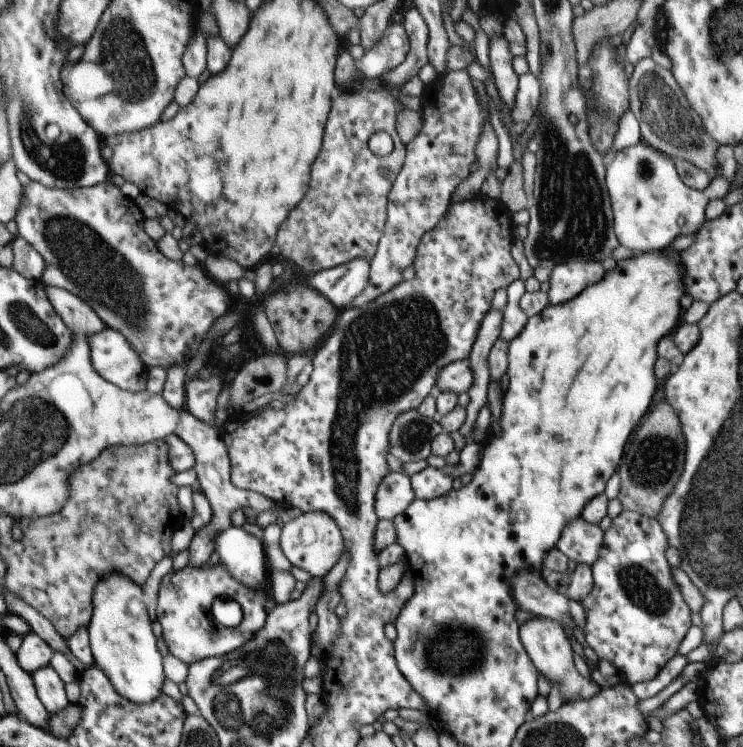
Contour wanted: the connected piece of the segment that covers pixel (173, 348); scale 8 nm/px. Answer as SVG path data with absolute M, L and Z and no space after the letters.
M31 180L28 184L21 184L21 202L13 221L17 225L17 235L45 262L40 282L67 290L87 302L106 328L117 330L127 340L148 369L153 366L168 369L189 361L213 322L227 314L235 302L223 286L205 276L200 263L173 262L163 256L144 232L145 216L139 212L133 198L124 195L111 182L65 190L48 188Z

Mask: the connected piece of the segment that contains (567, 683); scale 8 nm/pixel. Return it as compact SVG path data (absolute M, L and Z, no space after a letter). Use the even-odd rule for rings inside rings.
M535 616L531 620L525 620L525 622L519 624L518 636L519 642L521 642L529 660L535 666L535 670L551 686L557 684L557 688L559 688L557 692L562 694L563 702L571 703L573 701L588 699L601 692L599 686L591 678L585 678L577 672L573 664L572 646L558 622Z

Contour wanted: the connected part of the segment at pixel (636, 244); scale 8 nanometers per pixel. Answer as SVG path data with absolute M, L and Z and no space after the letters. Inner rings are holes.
M644 142L623 148L611 156L604 168L604 186L612 209L612 228L619 245L635 253L661 252L675 238L693 234L705 221L704 210L711 199L725 196L727 185L721 180L709 182L703 190L685 186L676 174L672 159Z

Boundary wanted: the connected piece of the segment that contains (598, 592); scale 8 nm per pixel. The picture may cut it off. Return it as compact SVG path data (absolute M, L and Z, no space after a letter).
M622 510L611 520L611 525L603 534L597 558L590 568L592 587L589 594L581 600L581 608L585 614L584 644L595 652L598 660L607 660L613 668L617 668L626 685L655 678L676 654L680 642L691 626L690 611L679 594L677 584L671 578L671 570L665 559L666 548L668 546L665 534L655 519Z

